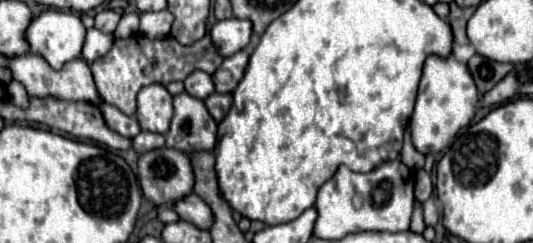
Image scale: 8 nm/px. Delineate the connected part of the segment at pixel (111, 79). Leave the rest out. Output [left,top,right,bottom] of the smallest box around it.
[90,33,222,115]

